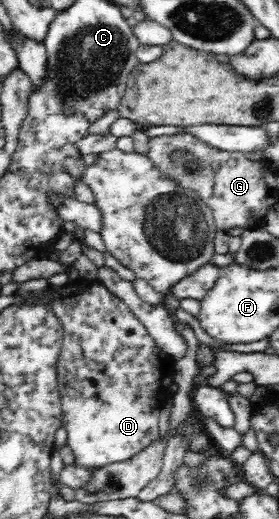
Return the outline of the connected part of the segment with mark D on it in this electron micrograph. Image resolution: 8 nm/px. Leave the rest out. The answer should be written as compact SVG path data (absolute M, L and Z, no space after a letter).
M81 279L63 286L51 286L49 295L52 309L65 330L57 377L62 427L68 435L67 445L74 452L75 465L95 470L126 461L158 440L158 418L172 396L177 359L158 347L139 317L98 280Z

